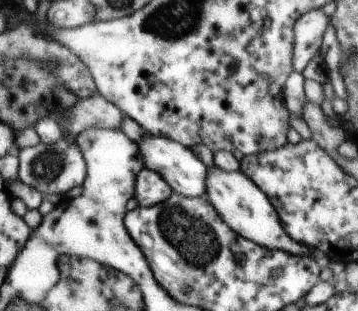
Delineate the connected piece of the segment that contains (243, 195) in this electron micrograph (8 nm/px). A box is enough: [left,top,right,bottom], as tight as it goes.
[204,165,310,256]

